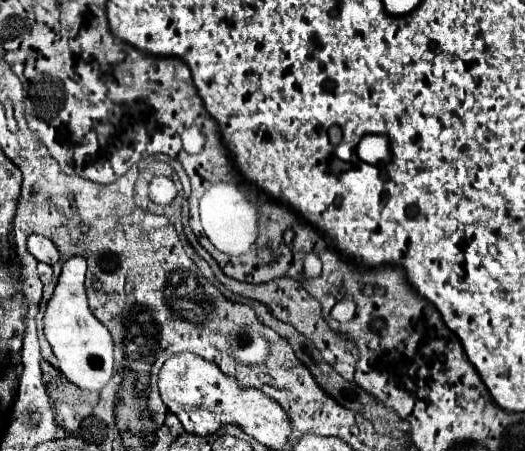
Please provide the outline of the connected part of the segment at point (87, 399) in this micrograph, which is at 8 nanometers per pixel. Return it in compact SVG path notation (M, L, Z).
M41 360L41 370L43 382L51 388L51 396L55 400L57 424L69 434L73 434L79 428L81 420L93 412L95 404L99 402L99 392L89 392L81 390L79 386L73 386L73 382L69 382L47 360Z

